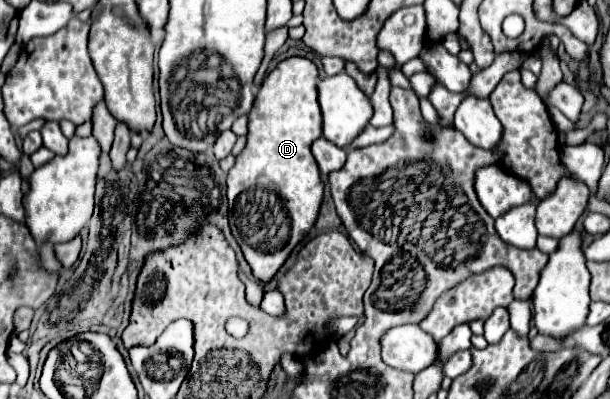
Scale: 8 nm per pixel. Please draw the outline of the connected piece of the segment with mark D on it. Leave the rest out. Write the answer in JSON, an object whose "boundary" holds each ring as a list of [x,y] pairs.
{"boundary":[[[289,57],[281,61],[263,81],[249,111],[247,145],[237,157],[235,165],[227,173],[227,197],[229,197],[229,223],[233,237],[243,249],[253,275],[261,281],[269,281],[285,263],[295,245],[313,227],[321,201],[323,183],[319,167],[311,155],[311,143],[321,137],[321,109],[317,103],[317,65],[305,57]]]}

